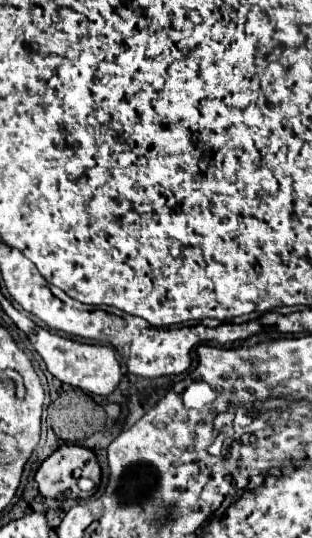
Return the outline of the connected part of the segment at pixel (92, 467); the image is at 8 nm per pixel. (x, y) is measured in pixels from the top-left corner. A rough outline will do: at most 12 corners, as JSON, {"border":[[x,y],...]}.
{"border":[[64,444],[40,464],[36,482],[44,498],[70,492],[88,498],[76,482],[100,484],[90,448]]}

